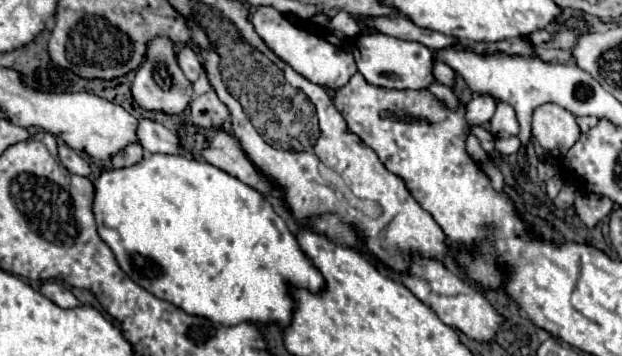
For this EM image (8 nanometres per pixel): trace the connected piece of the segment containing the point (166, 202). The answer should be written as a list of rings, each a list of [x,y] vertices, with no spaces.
[[[150,153],[144,155],[144,159],[132,167],[120,167],[120,169],[108,169],[102,167],[100,173],[96,175],[96,179],[92,179],[94,185],[94,201],[92,201],[92,213],[96,217],[96,225],[98,225],[98,235],[100,239],[112,249],[120,269],[124,273],[128,273],[128,277],[138,283],[140,287],[144,287],[146,291],[150,291],[152,295],[156,295],[158,299],[164,299],[180,309],[184,309],[190,315],[198,315],[198,317],[206,317],[214,323],[222,323],[222,325],[238,325],[242,321],[254,321],[254,323],[278,323],[278,325],[288,325],[290,323],[290,315],[294,309],[294,301],[288,293],[286,281],[290,281],[296,287],[306,287],[312,293],[318,293],[324,287],[324,279],[320,275],[320,271],[310,263],[310,259],[300,251],[298,241],[294,237],[294,233],[288,229],[286,221],[274,211],[272,203],[260,195],[256,189],[244,185],[240,179],[224,173],[222,169],[206,163],[206,161],[196,161],[194,157],[186,157],[186,155],[164,155],[164,153]]]

